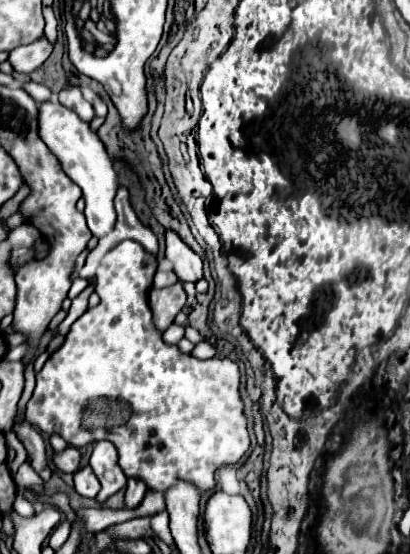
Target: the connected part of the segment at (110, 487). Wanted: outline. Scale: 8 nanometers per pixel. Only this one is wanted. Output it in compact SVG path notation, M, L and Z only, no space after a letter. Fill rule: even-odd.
M97 441L93 445L93 455L91 455L89 465L93 467L95 475L99 477L101 485L103 485L103 489L95 497L97 503L105 503L107 497L111 497L113 493L117 493L119 489L125 487L127 477L121 471L121 467L117 463L117 451L109 441Z

